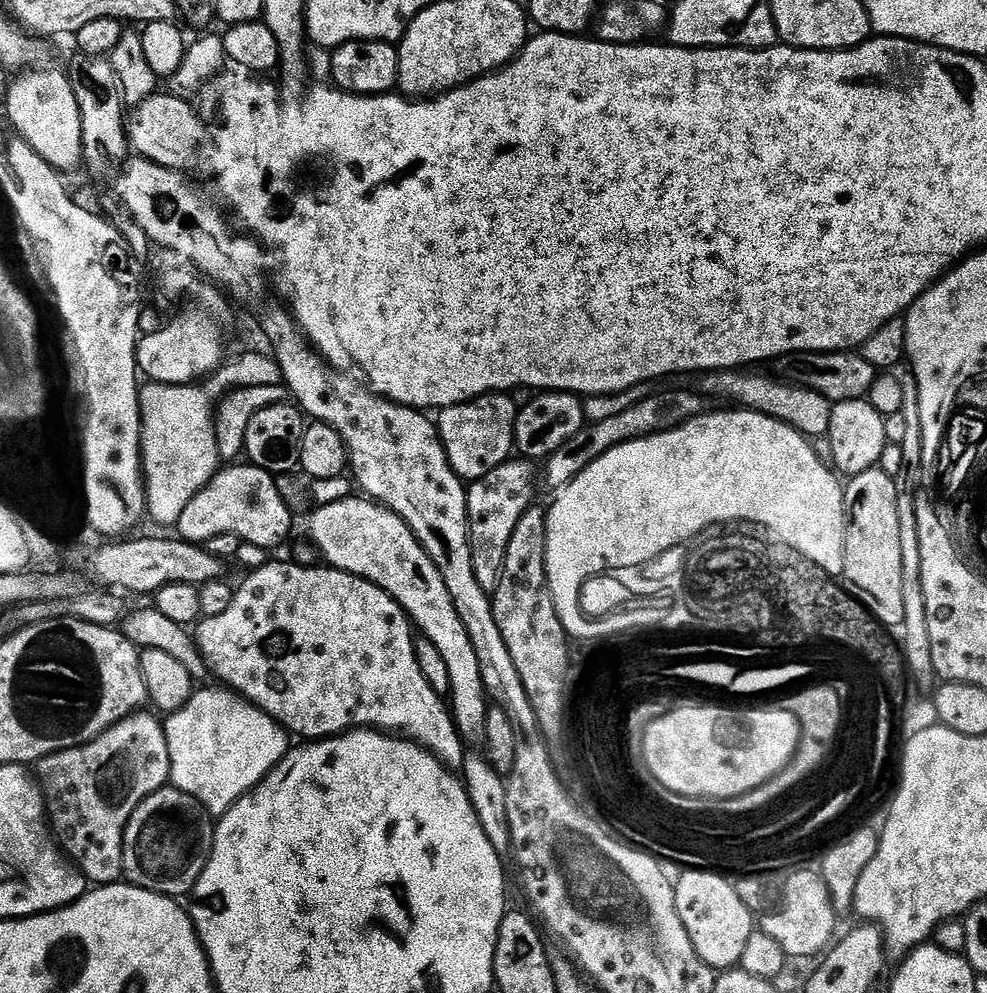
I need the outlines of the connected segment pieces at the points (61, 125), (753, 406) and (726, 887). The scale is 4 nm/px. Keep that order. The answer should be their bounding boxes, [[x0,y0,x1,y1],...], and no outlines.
[[6,67,80,165],[698,370,834,438],[675,870,754,970]]

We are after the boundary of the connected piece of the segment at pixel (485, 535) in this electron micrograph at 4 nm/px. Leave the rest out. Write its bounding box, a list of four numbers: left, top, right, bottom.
[467,458,538,594]

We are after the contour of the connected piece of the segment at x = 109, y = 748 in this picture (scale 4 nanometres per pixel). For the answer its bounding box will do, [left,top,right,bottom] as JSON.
[38,710,172,886]

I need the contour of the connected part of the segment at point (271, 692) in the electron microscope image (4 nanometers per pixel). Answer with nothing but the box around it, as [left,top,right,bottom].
[194,564,466,770]

